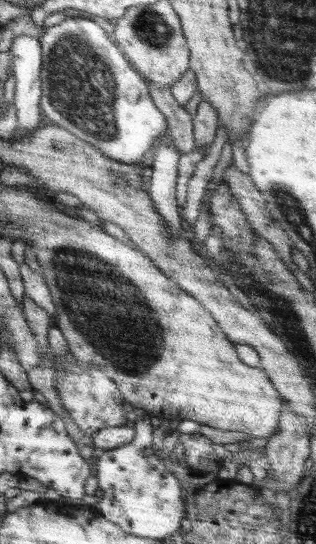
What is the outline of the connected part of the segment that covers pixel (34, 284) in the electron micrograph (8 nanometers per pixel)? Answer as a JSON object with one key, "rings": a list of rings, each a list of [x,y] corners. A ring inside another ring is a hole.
{"rings":[[[25,262],[19,264],[19,268],[24,285],[24,296],[33,300],[38,306],[45,308],[53,318],[55,306],[48,285],[45,283],[47,275],[37,267],[31,267]]]}

